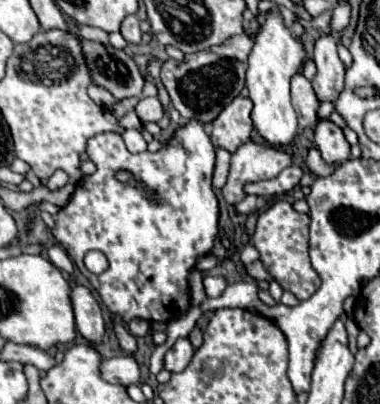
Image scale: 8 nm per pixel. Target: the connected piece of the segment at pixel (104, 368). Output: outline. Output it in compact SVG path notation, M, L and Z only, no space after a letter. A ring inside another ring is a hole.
M132 355L102 359L100 363L100 375L108 383L120 383L120 385L140 385L140 367L134 361Z

